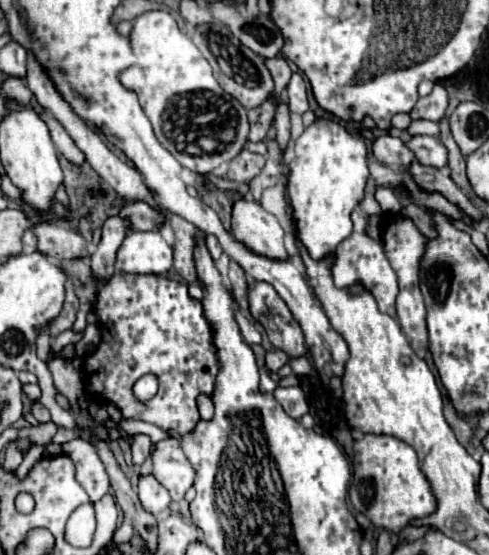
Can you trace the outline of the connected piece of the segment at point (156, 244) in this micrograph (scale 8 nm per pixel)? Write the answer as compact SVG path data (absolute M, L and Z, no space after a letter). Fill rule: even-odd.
M132 231L118 249L116 269L132 275L164 275L172 267L172 247L162 239L160 231Z

